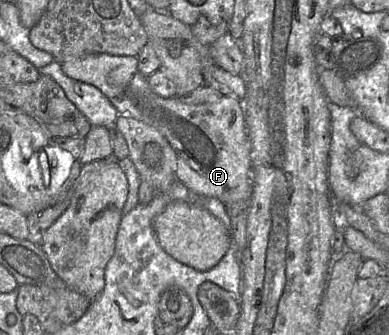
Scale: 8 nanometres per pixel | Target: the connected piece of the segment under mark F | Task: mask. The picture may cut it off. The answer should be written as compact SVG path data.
M90 54L62 62L61 67L68 77L98 88L120 115L128 115L157 129L176 153L177 170L175 175L177 181L180 181L189 190L199 195L217 198L224 204L237 201L250 202L253 191L251 142L245 122L244 106L240 99L222 95L207 103L188 104L176 96L160 97L150 89L148 76L138 70L136 56Z

